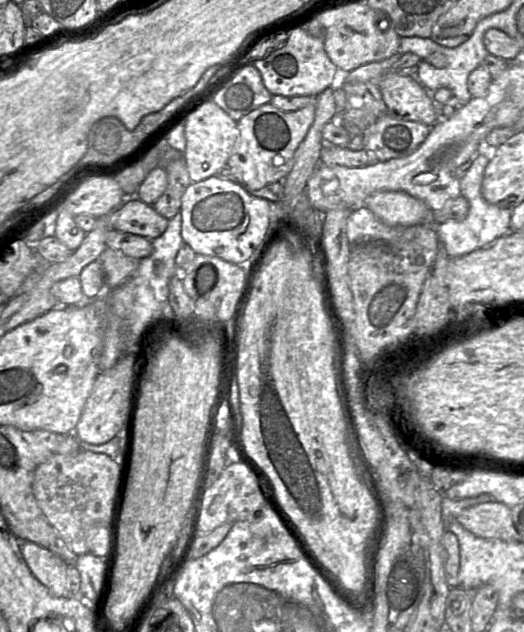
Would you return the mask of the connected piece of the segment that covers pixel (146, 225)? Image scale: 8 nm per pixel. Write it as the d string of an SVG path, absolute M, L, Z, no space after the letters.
M126 196L125 201L110 213L114 230L132 233L153 240L167 228L169 219L158 214L152 205L136 196Z

